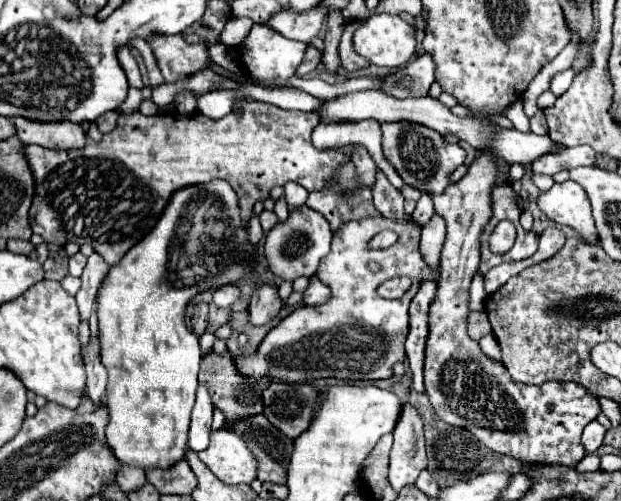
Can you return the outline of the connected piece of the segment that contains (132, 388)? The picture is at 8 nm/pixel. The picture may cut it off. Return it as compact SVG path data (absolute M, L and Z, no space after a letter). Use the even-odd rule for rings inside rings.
M212 179L192 187L182 187L168 199L164 215L156 221L156 227L120 263L112 265L102 279L96 295L98 303L98 327L100 327L100 357L108 371L106 399L110 421L106 427L106 439L114 455L134 467L170 467L184 457L188 443L188 423L194 405L194 393L198 385L200 347L198 337L186 327L186 307L202 291L212 287L224 287L228 283L240 283L256 275L256 245L248 241L248 227L240 219L240 205L236 191L224 179ZM190 239L196 245L204 245L208 251L190 251Z

